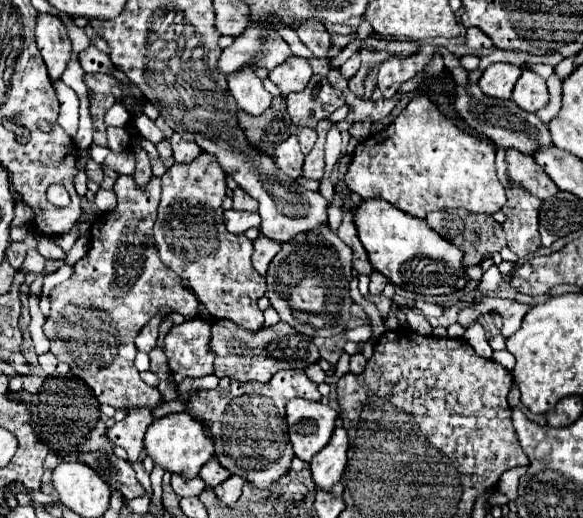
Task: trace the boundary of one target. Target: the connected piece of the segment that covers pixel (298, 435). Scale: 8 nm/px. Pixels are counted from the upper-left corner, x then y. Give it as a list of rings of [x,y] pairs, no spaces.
[[[302,398],[290,400],[286,404],[286,422],[294,454],[304,462],[310,462],[312,456],[328,444],[336,428],[336,420],[336,410],[326,404]]]

